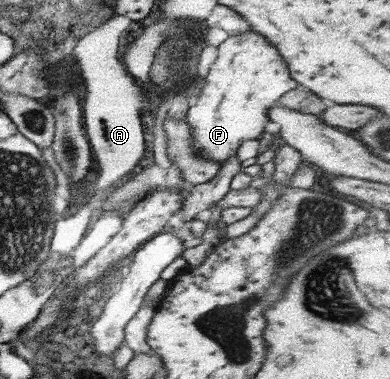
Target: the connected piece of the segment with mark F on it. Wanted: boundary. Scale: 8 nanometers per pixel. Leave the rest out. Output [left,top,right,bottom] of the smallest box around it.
[185,29,299,165]

